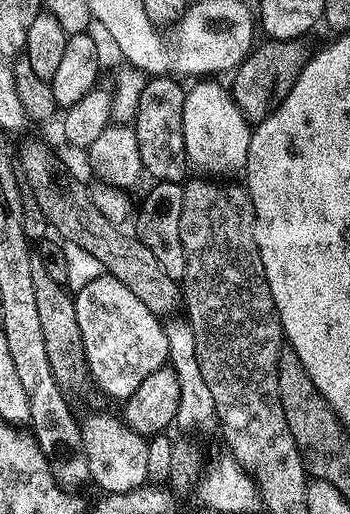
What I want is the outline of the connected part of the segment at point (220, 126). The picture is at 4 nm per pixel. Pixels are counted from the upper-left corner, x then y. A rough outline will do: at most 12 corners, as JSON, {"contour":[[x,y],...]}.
{"contour":[[187,89],[188,162],[215,177],[246,168],[252,126],[230,90]]}

